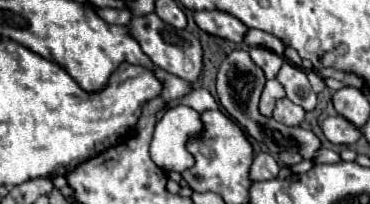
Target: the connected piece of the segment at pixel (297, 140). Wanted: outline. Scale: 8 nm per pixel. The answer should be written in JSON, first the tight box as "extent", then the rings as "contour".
{"extent":[216,49,320,161],"contour":[[[234,49],[220,65],[218,69],[218,77],[216,77],[216,93],[220,99],[220,105],[226,109],[226,113],[242,127],[246,129],[246,133],[256,139],[260,145],[266,145],[270,155],[278,155],[282,151],[294,151],[300,153],[304,159],[312,161],[314,151],[320,147],[318,137],[302,127],[286,127],[278,121],[274,121],[272,117],[264,117],[258,109],[258,101],[260,101],[260,93],[264,89],[266,77],[262,73],[262,69],[258,69],[258,65],[254,65],[254,61],[250,59],[248,51],[242,49]]]}

